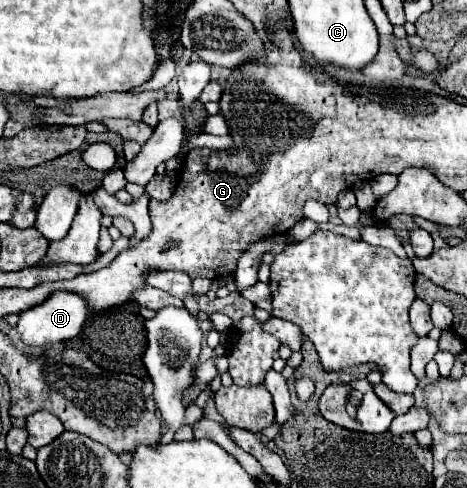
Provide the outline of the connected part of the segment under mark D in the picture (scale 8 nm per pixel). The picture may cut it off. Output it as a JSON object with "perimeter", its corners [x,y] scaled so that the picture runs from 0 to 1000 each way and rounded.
{"perimeter":[[[131,596],[131,600],[118,600],[113,609],[105,609],[84,629],[71,629],[66,637],[49,637],[49,645],[41,645],[36,682],[54,707],[79,707],[79,711],[113,707],[113,703],[156,695],[173,678],[173,666],[182,654],[186,654],[182,613],[173,605]]]}

